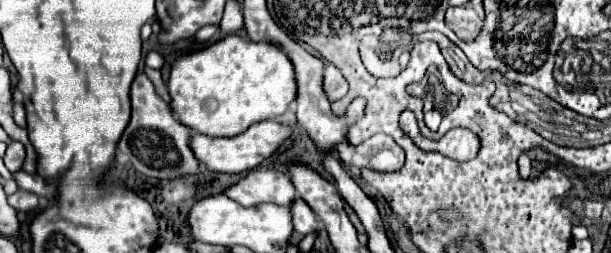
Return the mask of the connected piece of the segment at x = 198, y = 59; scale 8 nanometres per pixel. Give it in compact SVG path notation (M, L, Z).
M225 35L211 47L181 55L169 75L171 111L197 133L233 137L253 123L283 115L297 99L297 81L291 59L273 43L251 41L243 35Z

